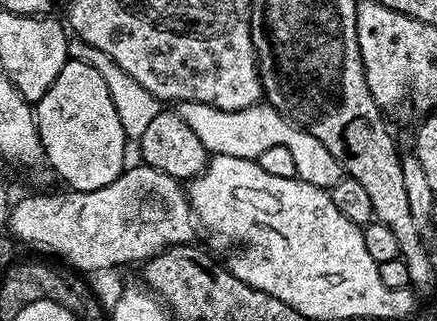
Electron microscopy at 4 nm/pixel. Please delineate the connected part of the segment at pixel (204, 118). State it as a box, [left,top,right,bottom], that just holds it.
[176,101,342,190]

